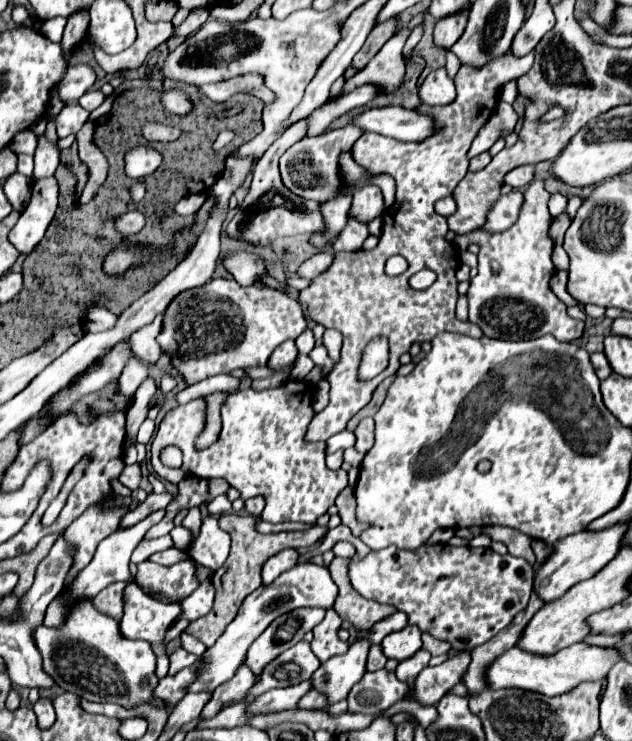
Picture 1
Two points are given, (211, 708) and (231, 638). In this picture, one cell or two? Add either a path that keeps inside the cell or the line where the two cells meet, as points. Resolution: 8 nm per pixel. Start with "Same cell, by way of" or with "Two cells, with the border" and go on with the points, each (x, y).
Two cells, with the border (212, 693), (215, 688), (230, 680), (235, 675), (236, 669), (246, 661)

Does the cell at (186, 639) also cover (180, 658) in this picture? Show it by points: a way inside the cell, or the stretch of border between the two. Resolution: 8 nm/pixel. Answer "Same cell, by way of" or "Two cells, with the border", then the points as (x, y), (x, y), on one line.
Two cells, with the border (180, 646), (187, 650), (187, 652), (195, 654), (195, 656), (198, 656), (199, 658)

